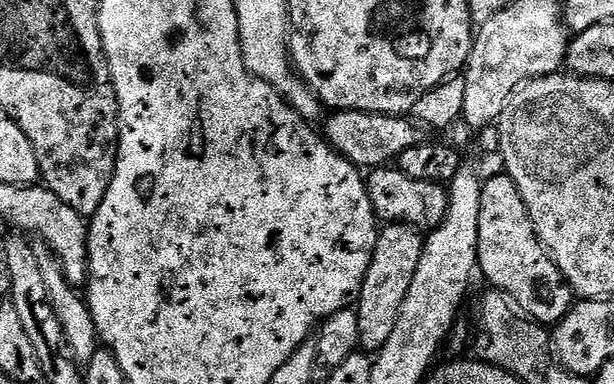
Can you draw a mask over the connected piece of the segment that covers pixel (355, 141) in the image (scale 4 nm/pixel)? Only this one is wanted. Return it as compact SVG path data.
M333 111L324 122L323 136L329 146L362 171L372 171L396 162L411 147L422 144L422 130L408 116L383 115L367 111Z

